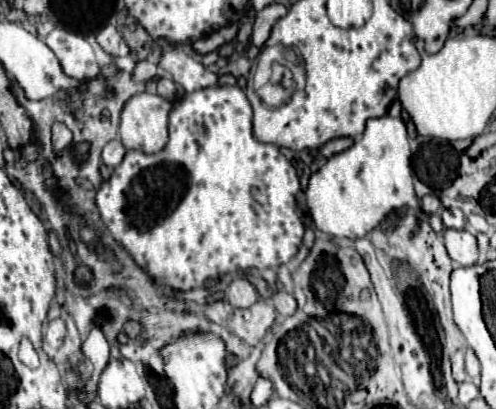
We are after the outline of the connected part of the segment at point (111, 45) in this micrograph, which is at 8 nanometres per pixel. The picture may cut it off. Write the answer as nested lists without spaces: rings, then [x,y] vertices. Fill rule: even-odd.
[[[106,25],[104,29],[100,29],[96,35],[96,41],[112,57],[124,57],[130,53],[126,41],[122,39],[122,35],[118,33],[118,29],[114,25]]]

